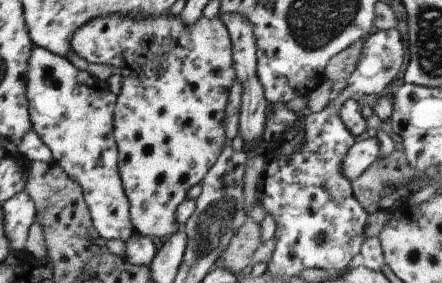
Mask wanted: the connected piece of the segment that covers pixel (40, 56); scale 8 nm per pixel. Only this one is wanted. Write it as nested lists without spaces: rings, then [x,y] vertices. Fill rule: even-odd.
[[[34,46],[27,67],[26,96],[32,129],[51,151],[54,163],[81,185],[85,203],[89,207],[98,234],[106,240],[131,239],[137,232],[131,221],[129,200],[119,175],[119,151],[113,137],[113,116],[117,97],[109,90],[108,82],[95,79],[87,70],[78,69],[60,55]]]

